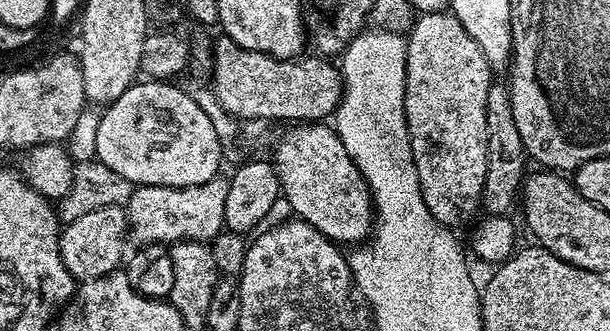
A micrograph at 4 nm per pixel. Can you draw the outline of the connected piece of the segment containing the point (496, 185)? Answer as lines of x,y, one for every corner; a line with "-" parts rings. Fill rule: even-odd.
491,84
488,91
488,103
486,104
486,126
488,127
488,167
484,171
484,187
482,188
481,208
489,216
503,216
509,214
510,208
515,208
516,198
521,194
522,183
528,176
528,158
524,139
520,139
520,131
516,128
516,119
512,115
512,103
510,102
510,90
505,84

